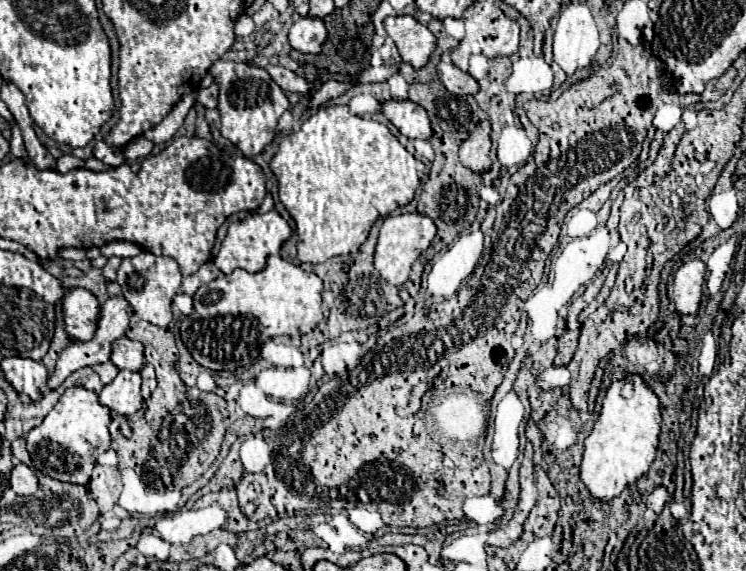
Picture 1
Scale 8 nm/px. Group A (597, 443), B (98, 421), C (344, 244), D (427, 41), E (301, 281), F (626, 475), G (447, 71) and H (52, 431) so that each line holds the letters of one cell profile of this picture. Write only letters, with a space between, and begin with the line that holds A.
A F
B H
C
D
E
G

